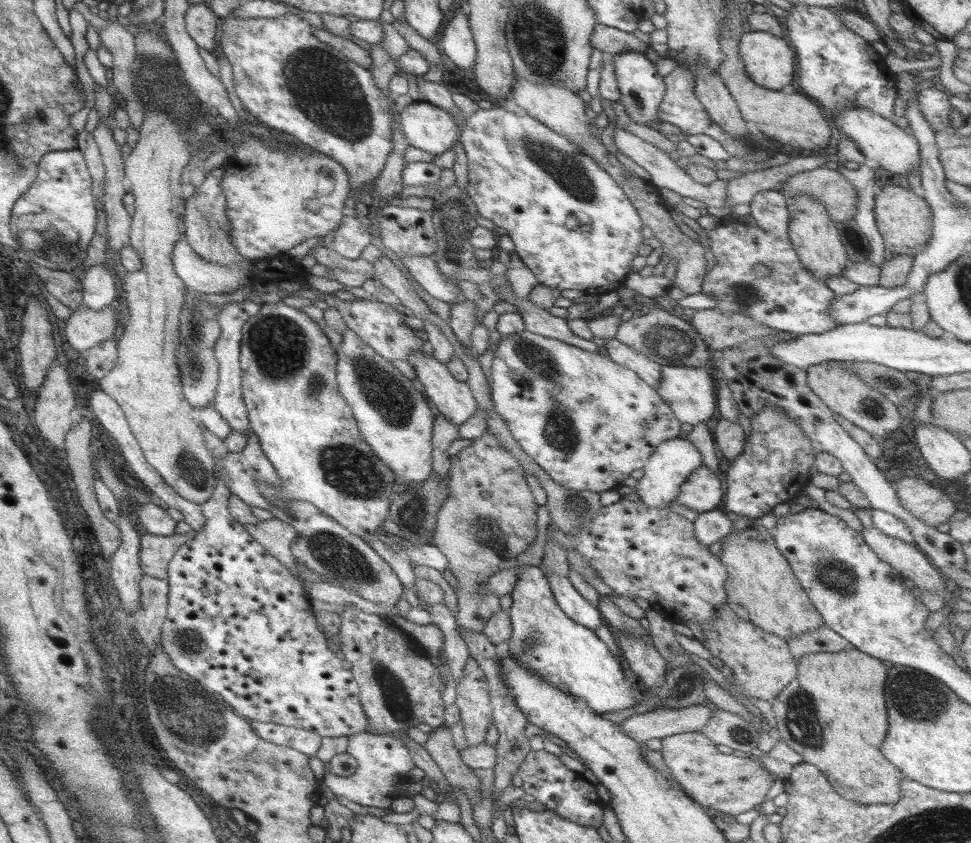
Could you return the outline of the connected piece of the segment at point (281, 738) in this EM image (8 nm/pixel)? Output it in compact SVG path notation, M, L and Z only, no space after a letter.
M250 720L254 732L278 746L286 746L304 754L306 757L316 757L316 753L320 750L322 737L319 734L314 734L309 730L282 726L270 722L254 722Z

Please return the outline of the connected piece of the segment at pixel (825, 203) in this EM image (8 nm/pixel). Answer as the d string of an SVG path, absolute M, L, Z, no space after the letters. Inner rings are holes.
M822 167L802 172L786 180L776 190L787 200L796 195L817 200L836 224L853 220L858 212L858 193L838 170Z

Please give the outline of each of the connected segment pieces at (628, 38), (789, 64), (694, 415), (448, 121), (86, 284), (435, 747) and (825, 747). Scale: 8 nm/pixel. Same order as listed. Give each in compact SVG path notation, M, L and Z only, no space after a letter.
M596 23L594 25L590 40L593 48L600 50L606 57L611 57L624 51L636 51L652 55L649 45L640 41L634 33L622 32L621 30L604 26L604 24Z
M749 31L740 37L738 52L754 84L781 91L794 76L794 49L786 38Z
M667 366L662 369L662 378L657 386L657 393L670 405L676 420L681 424L687 423L697 426L706 423L717 406L715 379L705 367L675 367Z
M421 101L400 109L399 129L408 147L436 156L452 149L458 139L455 116L439 106Z
M94 265L84 269L79 278L83 306L99 311L105 306L116 304L119 286L114 276L114 270L104 265Z
M444 724L440 725L429 733L424 746L449 784L452 787L460 786L474 806L481 797L479 780L474 775L474 771L462 762L456 750L451 729Z
M857 649L844 650L838 653L813 653L802 657L802 659L798 661L797 675L794 677L794 681L790 682L790 684L770 702L773 706L774 716L776 718L777 738L782 739L794 752L800 754L804 763L813 765L815 768L818 768L822 774L826 775L829 783L840 796L858 804L894 804L902 798L901 782L905 779L905 776L900 774L900 772L882 756L881 751L881 746L886 738L888 730L887 705L885 704L884 692L882 692L882 690L884 690L884 681L886 681L886 677L887 668L880 660L866 655L864 652L860 652L860 650Z

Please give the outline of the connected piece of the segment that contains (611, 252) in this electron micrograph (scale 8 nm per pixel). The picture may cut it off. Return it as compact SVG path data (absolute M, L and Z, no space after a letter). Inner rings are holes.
M504 106L492 109L479 108L476 113L472 113L467 118L463 133L459 139L462 148L464 148L464 154L466 154L468 174L467 195L469 199L482 218L491 220L496 227L506 230L506 234L514 242L513 252L516 252L518 258L524 262L528 269L532 270L532 273L538 280L538 286L546 286L546 288L556 289L558 292L563 290L579 290L588 296L606 295L618 291L624 286L626 277L630 272L632 259L637 255L638 247L644 240L641 233L644 227L640 216L636 213L636 209L634 209L622 188L610 177L610 174L594 163L594 160L584 155L576 145L572 144L568 139L564 139L564 136L550 130L545 124L534 120L534 117L518 114L517 112L508 112Z

